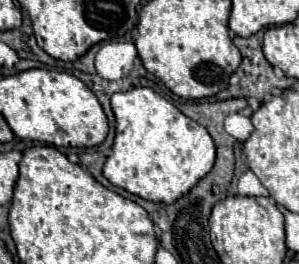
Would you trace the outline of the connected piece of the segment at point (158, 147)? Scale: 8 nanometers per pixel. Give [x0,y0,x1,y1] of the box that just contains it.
[103,87,215,203]

